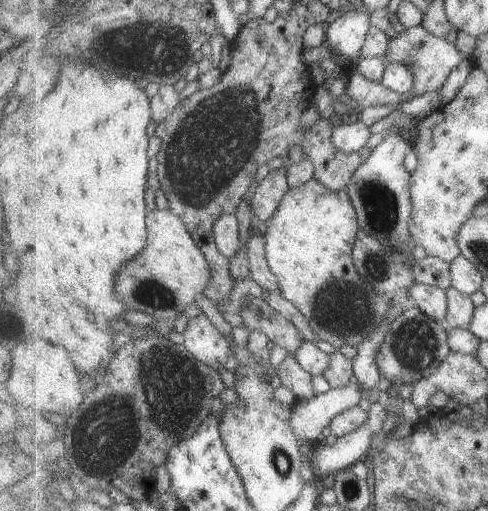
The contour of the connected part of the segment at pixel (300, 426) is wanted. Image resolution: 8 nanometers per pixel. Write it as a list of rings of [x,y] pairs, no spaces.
[[[355,378],[342,388],[330,388],[323,394],[311,397],[307,403],[293,408],[290,419],[292,430],[300,439],[309,439],[314,445],[321,442],[325,427],[345,410],[357,406],[367,392]]]

